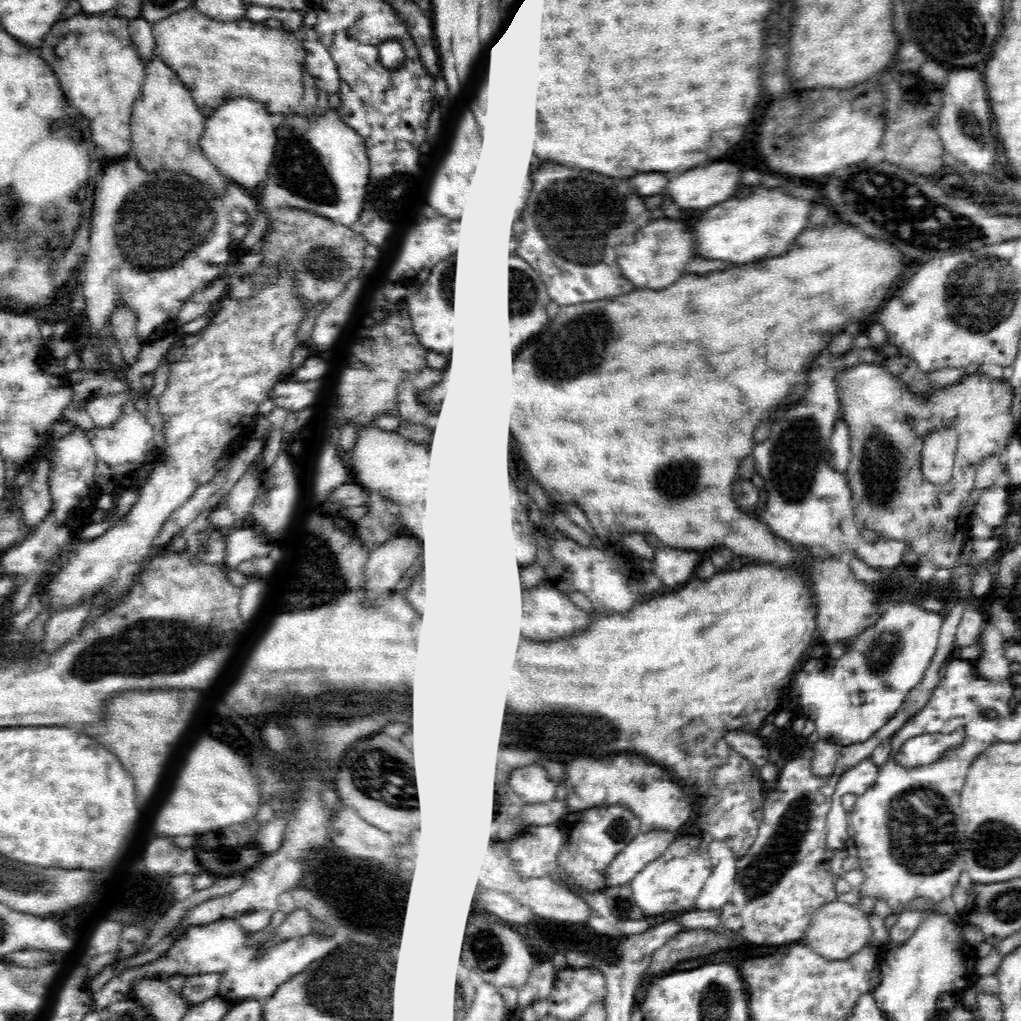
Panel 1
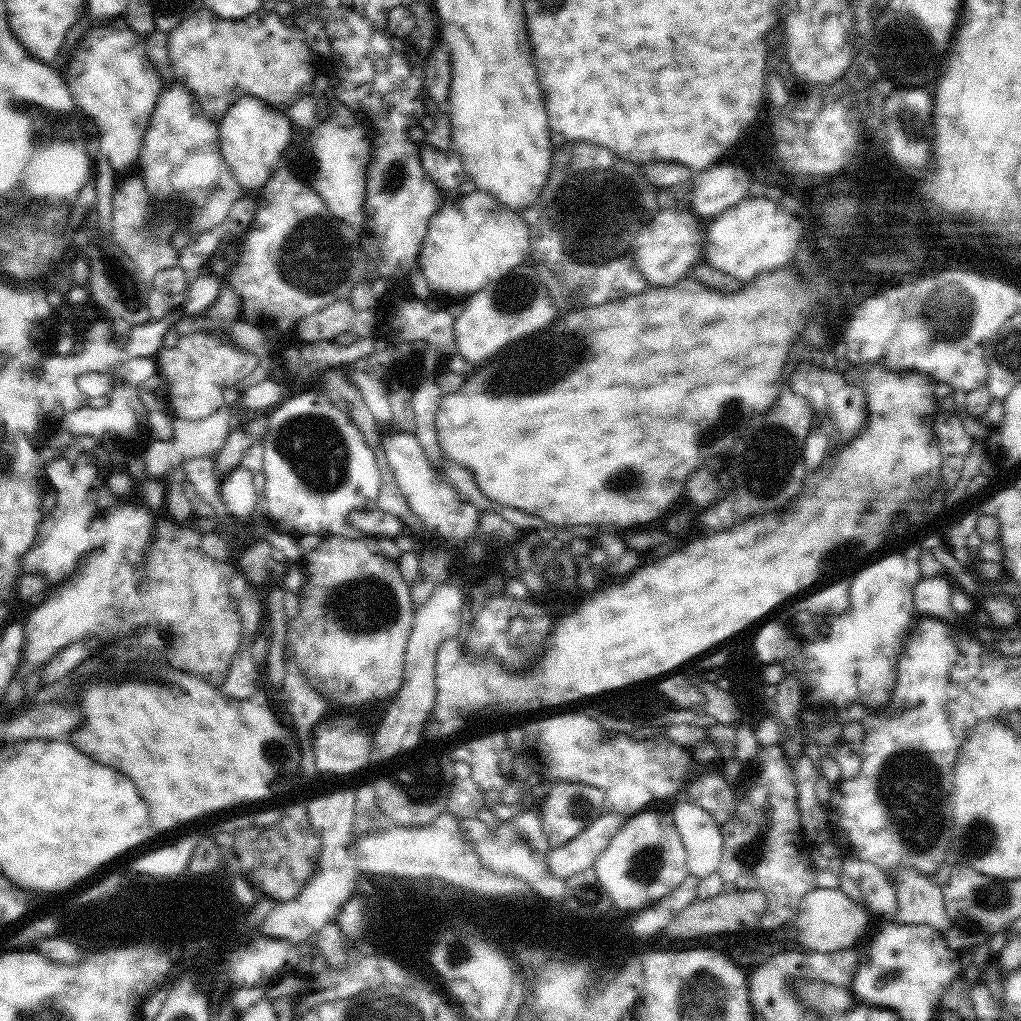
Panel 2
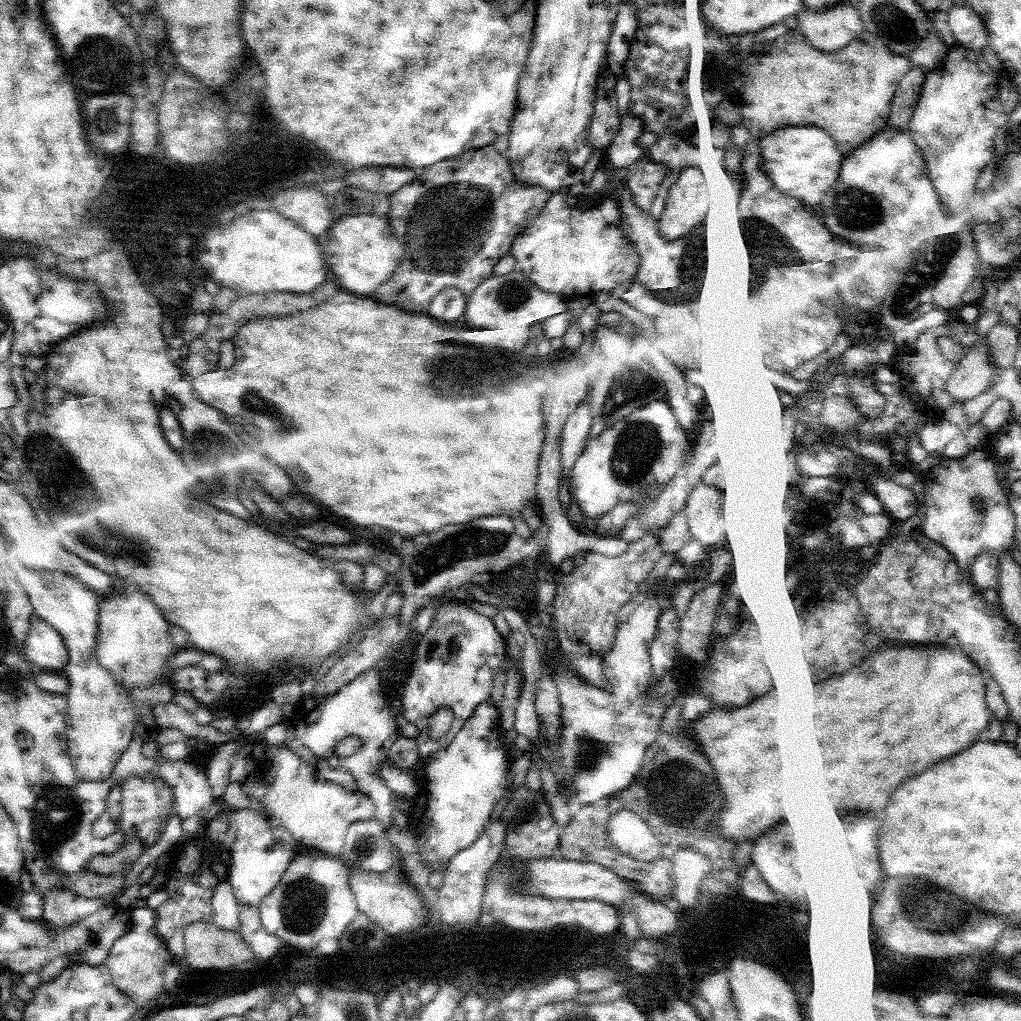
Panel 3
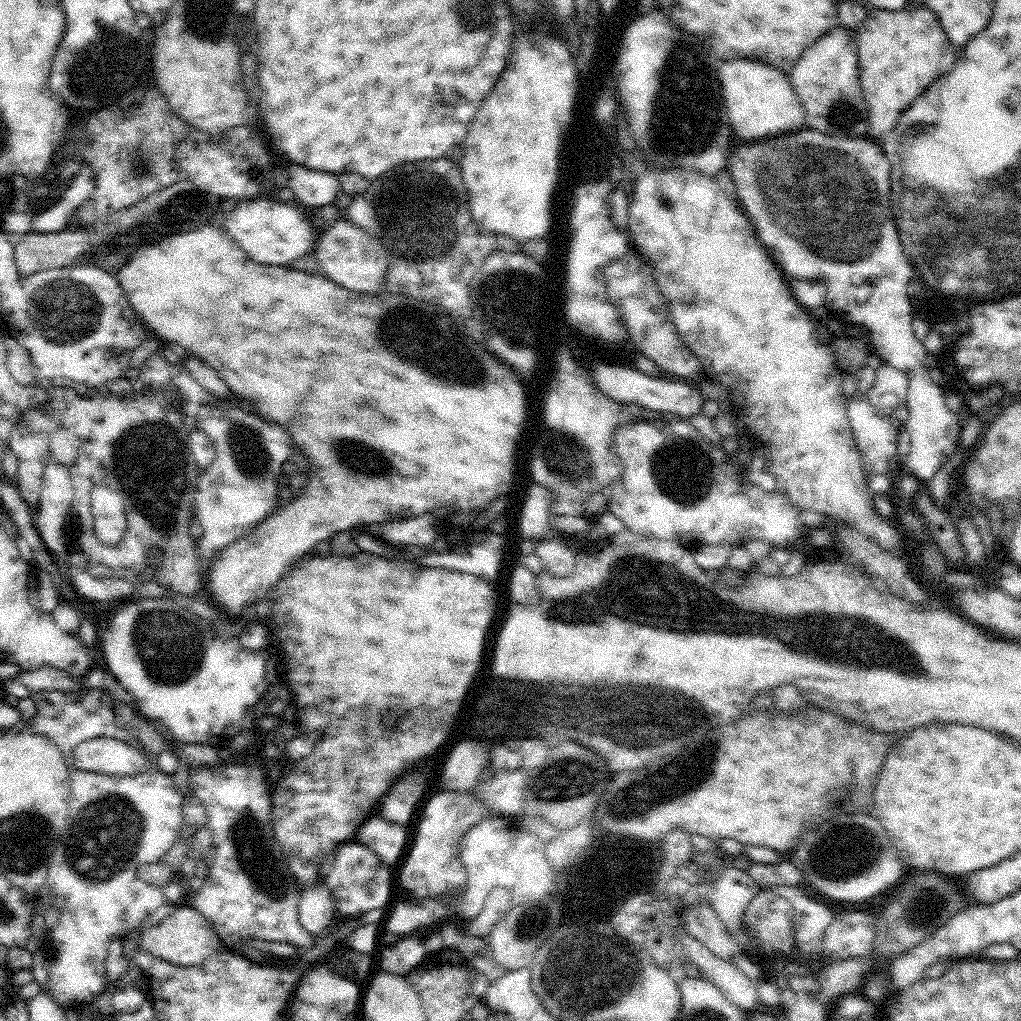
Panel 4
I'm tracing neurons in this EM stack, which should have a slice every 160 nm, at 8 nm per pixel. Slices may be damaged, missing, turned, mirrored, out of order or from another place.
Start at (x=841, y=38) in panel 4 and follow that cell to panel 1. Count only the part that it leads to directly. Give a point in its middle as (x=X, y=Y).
(x=165, y=123)

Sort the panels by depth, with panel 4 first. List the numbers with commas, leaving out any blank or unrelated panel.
4, 1, 2, 3

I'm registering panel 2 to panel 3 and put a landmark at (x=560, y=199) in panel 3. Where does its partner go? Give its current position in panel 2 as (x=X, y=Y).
(x=480, y=195)

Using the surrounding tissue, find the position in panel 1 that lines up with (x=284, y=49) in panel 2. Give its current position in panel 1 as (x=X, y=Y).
(x=283, y=71)

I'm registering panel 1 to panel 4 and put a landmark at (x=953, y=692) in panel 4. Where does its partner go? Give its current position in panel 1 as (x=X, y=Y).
(x=47, y=686)

